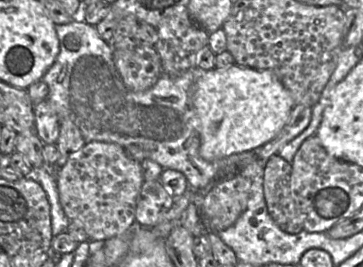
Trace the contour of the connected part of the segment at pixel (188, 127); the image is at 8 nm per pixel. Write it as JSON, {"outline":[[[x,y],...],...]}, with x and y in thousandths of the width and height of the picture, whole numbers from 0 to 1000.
{"outline":[[[201,75],[185,90],[154,90],[165,187],[146,243],[129,262],[116,300],[132,318],[135,378],[163,449],[196,449],[220,487],[234,536],[253,528],[331,543],[364,596],[391,607],[416,596],[449,633],[474,633],[507,652],[521,700],[532,712],[573,719],[628,622],[653,599],[694,596],[700,569],[680,566],[642,577],[595,603],[570,603],[551,584],[548,494],[529,468],[523,404],[526,326],[537,296],[576,262],[534,251],[488,288],[446,273],[413,333],[391,345],[355,337],[339,311],[311,225],[311,176],[270,127],[262,97],[231,79]]]}

